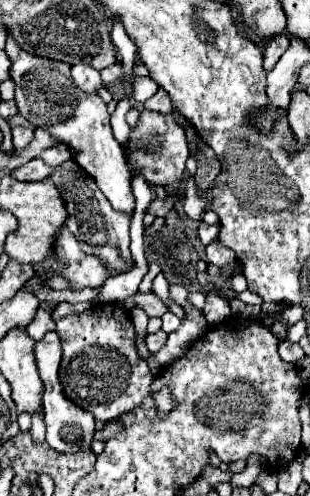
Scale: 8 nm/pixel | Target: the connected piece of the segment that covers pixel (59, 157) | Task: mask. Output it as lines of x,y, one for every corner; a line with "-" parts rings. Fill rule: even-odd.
59,143
59,149
47,149
47,153
43,153
43,161
51,167
57,167
61,163
65,163
67,159
71,159
71,149
63,143

